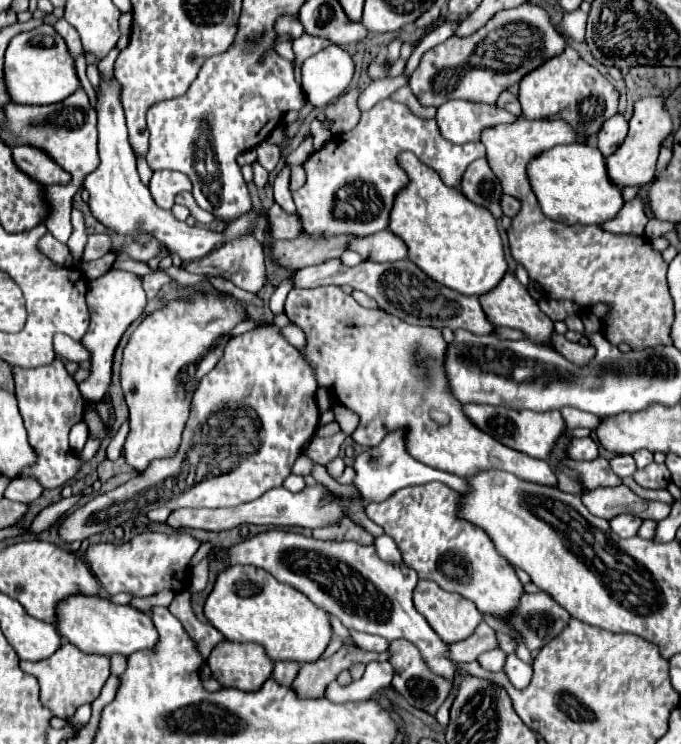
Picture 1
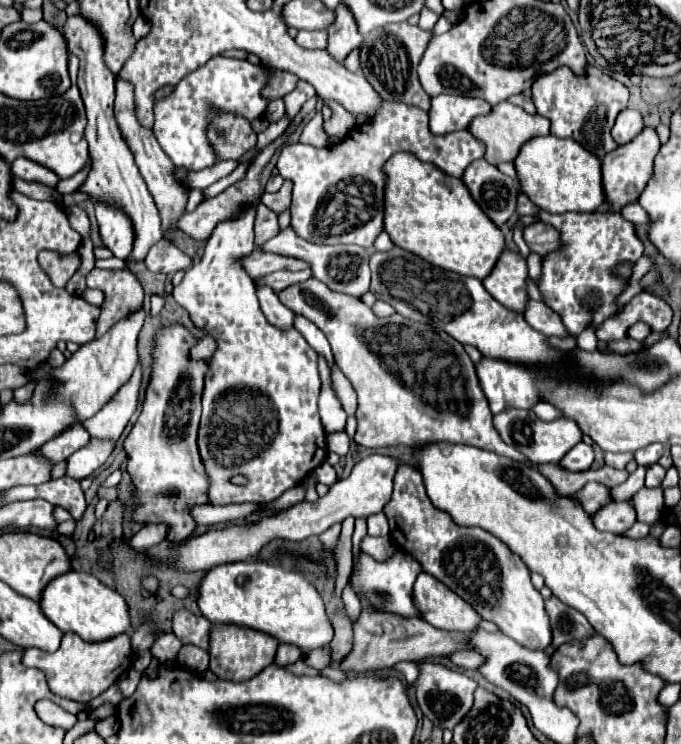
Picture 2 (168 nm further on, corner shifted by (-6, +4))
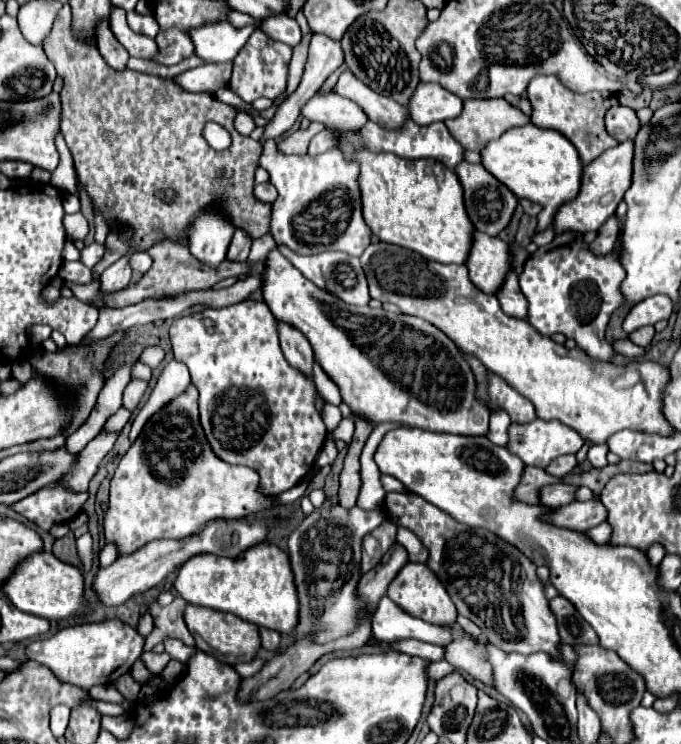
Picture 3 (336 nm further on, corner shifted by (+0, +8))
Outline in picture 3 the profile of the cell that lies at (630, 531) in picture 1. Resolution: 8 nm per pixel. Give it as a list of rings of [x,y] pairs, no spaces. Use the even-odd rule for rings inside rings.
[[[572,501],[564,507],[554,509],[548,517],[554,525],[574,529],[574,531],[588,531],[608,519],[608,511],[604,509],[602,501]]]

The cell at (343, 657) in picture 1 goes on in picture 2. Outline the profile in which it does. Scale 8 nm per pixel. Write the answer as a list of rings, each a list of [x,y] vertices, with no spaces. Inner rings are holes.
[[[361,597],[360,602],[360,619],[358,625],[354,625],[354,653],[350,653],[350,657],[342,661],[342,671],[370,673],[380,667],[392,667],[400,661],[422,661],[432,655],[446,657],[452,651],[466,649],[466,637],[470,637],[470,633],[448,633],[442,629],[434,629],[418,617],[400,617],[386,611],[376,611],[365,597]]]

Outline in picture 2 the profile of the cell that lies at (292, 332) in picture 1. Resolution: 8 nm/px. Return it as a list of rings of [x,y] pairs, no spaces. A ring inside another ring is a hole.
[[[320,357],[320,379],[321,390],[318,400],[319,415],[326,433],[336,433],[336,431],[344,431],[344,423],[346,423],[348,415],[344,413],[344,409],[334,389],[330,383],[330,369],[324,363],[324,357]]]

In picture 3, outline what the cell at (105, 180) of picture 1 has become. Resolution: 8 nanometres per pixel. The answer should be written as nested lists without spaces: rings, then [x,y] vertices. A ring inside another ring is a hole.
[[[92,243],[92,245],[88,245],[88,247],[84,247],[82,249],[82,263],[88,267],[88,269],[92,269],[100,259],[102,259],[102,255],[104,255],[104,251],[106,251],[106,245],[104,243]]]

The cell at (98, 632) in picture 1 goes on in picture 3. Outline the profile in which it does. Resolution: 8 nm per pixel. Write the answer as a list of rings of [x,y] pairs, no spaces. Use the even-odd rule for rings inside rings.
[[[50,551],[34,553],[26,561],[22,561],[16,567],[16,571],[8,577],[8,581],[2,583],[2,589],[8,593],[8,597],[20,611],[36,615],[36,617],[44,617],[48,621],[78,619],[78,617],[82,619],[92,613],[84,597],[82,571],[78,567],[58,561]]]

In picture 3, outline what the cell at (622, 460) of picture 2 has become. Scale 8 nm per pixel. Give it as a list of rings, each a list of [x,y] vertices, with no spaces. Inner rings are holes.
[[[592,445],[590,451],[588,451],[588,459],[590,459],[590,463],[592,463],[594,467],[604,467],[604,465],[608,465],[606,455],[608,455],[608,447],[606,447],[606,445]]]

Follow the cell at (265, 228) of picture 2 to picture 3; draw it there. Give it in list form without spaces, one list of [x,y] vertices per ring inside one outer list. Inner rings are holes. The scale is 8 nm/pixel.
[[[236,229],[232,243],[228,247],[228,259],[246,261],[250,247],[252,247],[252,237],[248,237],[248,233],[244,233],[244,229]]]

